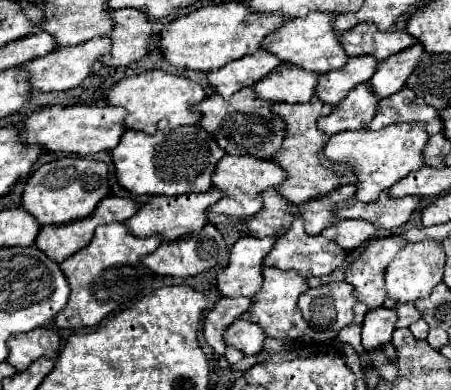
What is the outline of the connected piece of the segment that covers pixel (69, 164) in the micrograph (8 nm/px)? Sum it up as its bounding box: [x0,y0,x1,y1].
[23,158,111,226]

